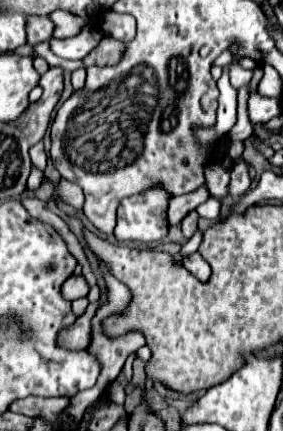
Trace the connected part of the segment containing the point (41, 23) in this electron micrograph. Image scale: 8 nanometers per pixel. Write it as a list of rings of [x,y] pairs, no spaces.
[[[41,16],[41,18],[29,18],[29,30],[27,30],[27,38],[29,44],[35,46],[43,40],[49,40],[53,34],[53,22],[49,16]]]

